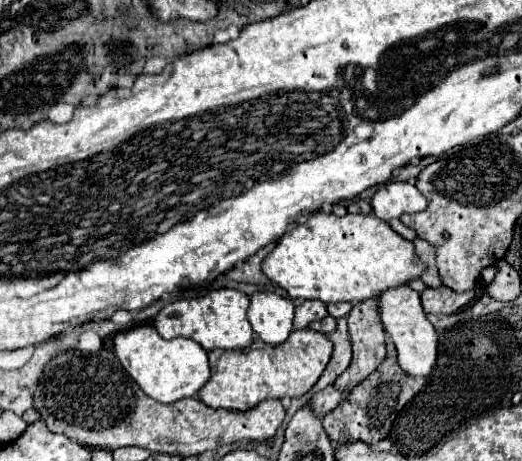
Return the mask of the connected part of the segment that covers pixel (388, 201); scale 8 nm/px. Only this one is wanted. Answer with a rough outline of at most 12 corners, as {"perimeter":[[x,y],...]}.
{"perimeter":[[409,182],[383,184],[373,214],[385,222],[427,208]]}

